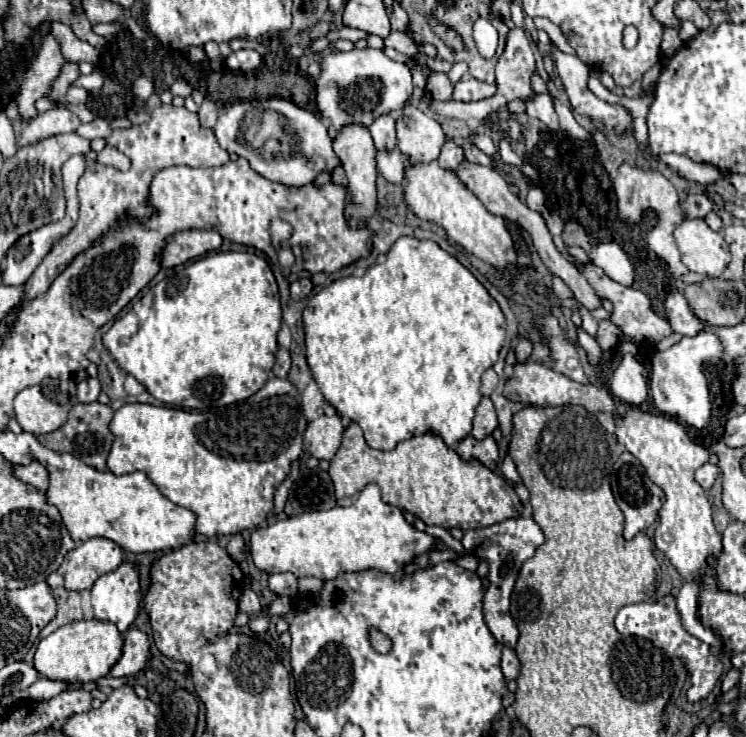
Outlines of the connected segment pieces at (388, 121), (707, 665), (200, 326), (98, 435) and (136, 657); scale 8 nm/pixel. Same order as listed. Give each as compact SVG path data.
M384 114L374 120L370 126L370 134L374 138L374 146L378 150L394 150L396 148L396 130L394 130L394 118L390 114Z
M666 594L658 600L652 598L652 600L644 600L644 602L628 604L624 608L620 608L616 614L616 630L622 634L642 636L642 638L650 640L656 648L664 650L670 660L680 660L682 666L686 668L686 672L690 674L690 688L686 692L686 698L690 704L706 698L714 690L716 682L720 680L720 676L724 672L722 662L712 654L710 646L684 630L680 612L676 608L676 596L672 596L672 594Z
M216 252L147 290L126 314L116 318L102 342L118 366L144 384L156 400L186 410L210 410L212 390L214 408L218 408L246 400L266 384L274 366L280 322L280 296L268 262L248 252Z
M100 402L76 404L76 406L72 406L72 410L68 414L68 422L60 430L54 430L52 434L44 434L38 440L56 452L68 452L68 454L76 456L78 460L82 460L84 464L104 472L106 470L106 456L112 446L112 434L108 430L108 422L112 420L112 414L114 414L112 408L106 404L100 404Z
M130 628L124 634L124 648L122 648L122 656L120 660L112 666L110 674L114 678L124 678L130 674L140 672L150 656L150 642L146 632L142 632L140 628Z

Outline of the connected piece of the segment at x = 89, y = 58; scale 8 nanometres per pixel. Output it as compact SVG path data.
M54 22L54 24L52 24L52 34L54 34L54 38L58 40L60 50L62 50L62 56L66 58L66 62L70 62L70 64L78 64L78 62L98 64L100 52L98 52L94 46L90 46L88 42L78 40L78 38L74 36L74 32L72 32L66 24Z

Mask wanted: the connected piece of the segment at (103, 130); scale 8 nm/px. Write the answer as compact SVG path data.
M96 118L94 122L80 126L80 128L76 130L76 134L84 136L84 138L88 138L88 140L94 140L94 138L108 138L108 136L112 134L112 126L110 126L110 122L104 120L104 118Z

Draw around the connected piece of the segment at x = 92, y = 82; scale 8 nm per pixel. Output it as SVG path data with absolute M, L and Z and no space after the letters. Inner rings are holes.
M96 68L96 72L92 72L90 76L80 76L74 84L76 84L76 86L82 86L82 88L86 88L86 90L100 90L102 82L104 82L104 74Z

